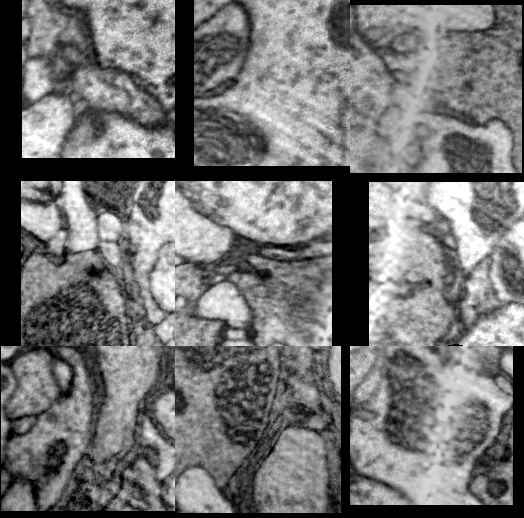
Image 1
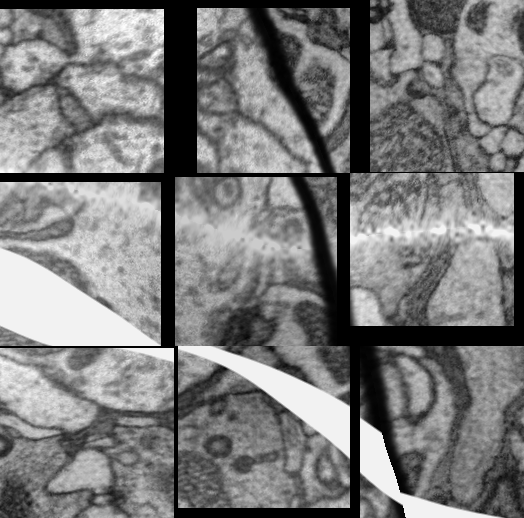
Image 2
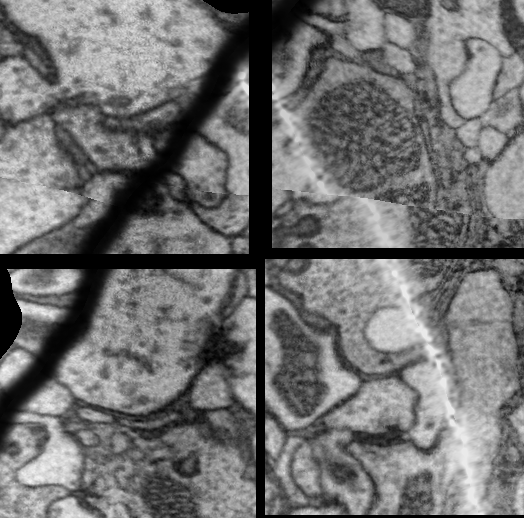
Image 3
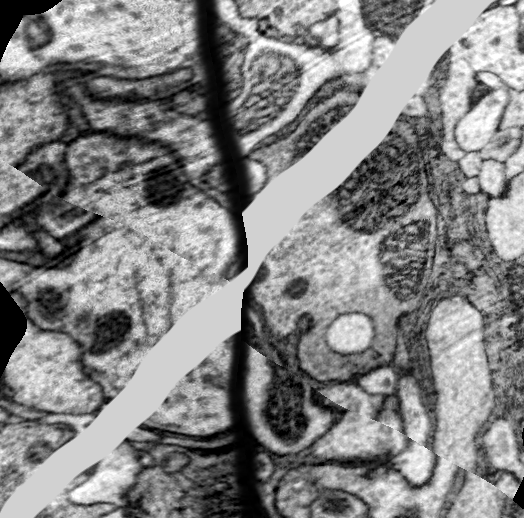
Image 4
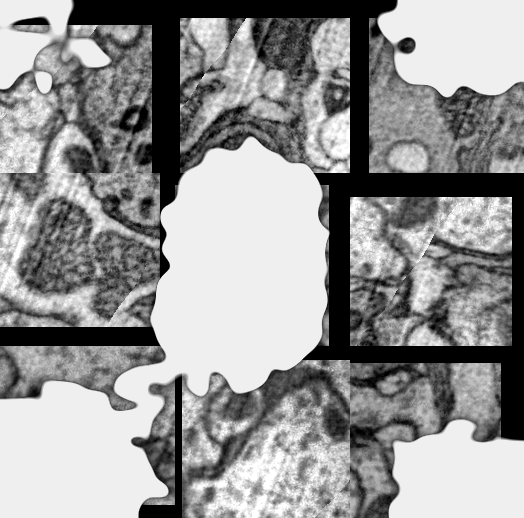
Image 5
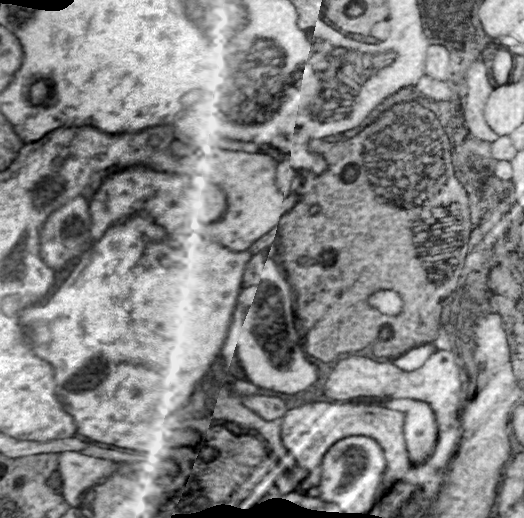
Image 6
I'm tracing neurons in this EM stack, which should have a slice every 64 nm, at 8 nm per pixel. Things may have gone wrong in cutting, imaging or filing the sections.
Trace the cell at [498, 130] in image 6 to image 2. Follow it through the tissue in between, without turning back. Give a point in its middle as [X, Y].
[494, 99]

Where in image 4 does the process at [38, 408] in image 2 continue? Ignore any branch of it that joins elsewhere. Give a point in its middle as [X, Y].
[42, 369]

